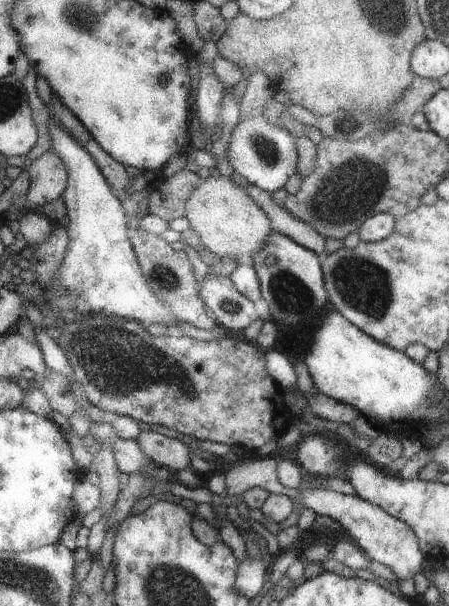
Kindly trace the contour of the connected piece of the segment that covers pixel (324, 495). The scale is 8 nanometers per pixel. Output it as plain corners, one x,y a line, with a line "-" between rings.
299,490
305,507
314,508
319,514
329,515
340,521
355,544
367,553
368,558
387,565
397,575
398,581
414,578
417,573
422,573
421,563
426,554
421,550
418,534
409,524
360,495
332,490

